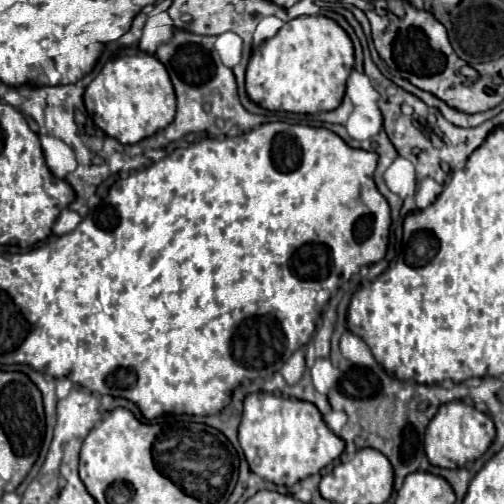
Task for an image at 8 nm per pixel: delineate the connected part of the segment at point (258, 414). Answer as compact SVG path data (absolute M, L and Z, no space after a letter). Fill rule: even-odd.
M253 392L245 398L239 442L251 472L279 486L291 486L311 474L317 474L345 450L343 438L327 428L315 404L269 392Z

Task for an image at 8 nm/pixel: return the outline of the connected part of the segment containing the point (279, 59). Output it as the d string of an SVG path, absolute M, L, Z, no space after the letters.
M321 14L299 16L253 50L247 66L247 94L267 110L297 114L335 110L343 100L353 62L353 42L335 20Z

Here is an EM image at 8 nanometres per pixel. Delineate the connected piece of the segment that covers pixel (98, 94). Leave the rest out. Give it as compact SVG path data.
M137 46L125 48L121 56L109 60L85 90L85 108L95 124L123 144L135 144L167 128L175 116L175 92L167 68Z

